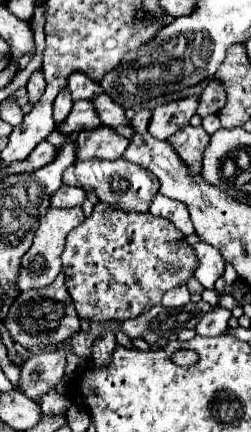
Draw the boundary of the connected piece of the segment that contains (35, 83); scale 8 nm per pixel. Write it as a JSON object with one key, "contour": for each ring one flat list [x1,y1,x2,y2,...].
{"contour":[[40,69,32,73,32,77,28,79,28,85,26,87,28,87,28,97,42,97,46,83,44,83,44,77,42,77,42,71]]}

